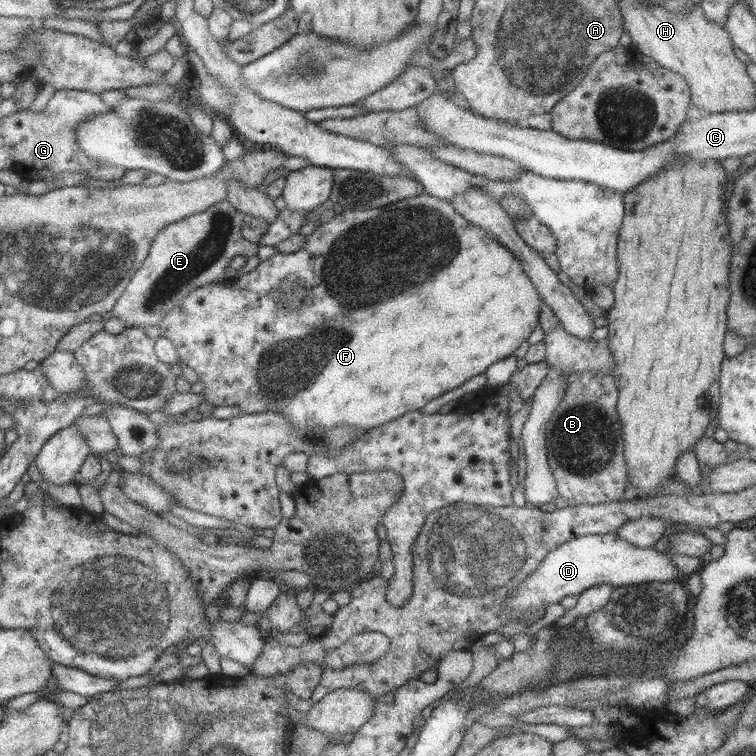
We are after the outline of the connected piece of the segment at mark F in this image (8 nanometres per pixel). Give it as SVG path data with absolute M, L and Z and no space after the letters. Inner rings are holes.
M424 192L415 197L399 200L393 205L336 213L333 220L320 225L307 236L306 244L302 249L291 254L278 252L269 260L261 261L253 271L242 273L238 279L202 286L192 291L184 301L180 301L178 306L170 310L159 328L160 337L172 341L177 348L179 358L197 372L199 380L205 386L202 396L210 405L237 406L240 412L250 414L279 412L285 414L285 417L288 417L288 420L298 428L320 425L329 429L344 423L352 425L357 434L364 434L371 428L401 417L404 413L420 410L431 400L461 387L472 376L486 372L494 362L514 355L520 344L524 344L540 324L542 303L536 286L522 270L522 262L504 244L500 243L491 232L472 224L465 216L458 214L450 201Z

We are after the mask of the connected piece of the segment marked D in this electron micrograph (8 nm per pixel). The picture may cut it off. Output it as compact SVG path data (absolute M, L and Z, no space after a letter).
M616 533L590 534L572 539L561 544L556 550L549 552L541 562L541 565L519 587L509 594L505 600L505 607L521 610L546 608L549 604L559 603L565 596L579 595L583 590L599 584L609 584L613 587L620 585L638 584L643 582L670 582L680 574L674 562L670 559L670 552L662 553L655 547L642 548L618 538Z

